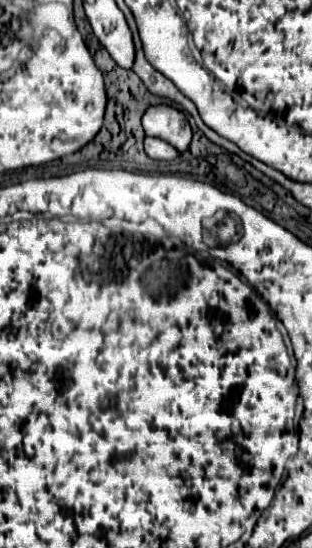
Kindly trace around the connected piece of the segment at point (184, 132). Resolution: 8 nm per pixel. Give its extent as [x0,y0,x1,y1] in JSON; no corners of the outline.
[143,105,191,153]

